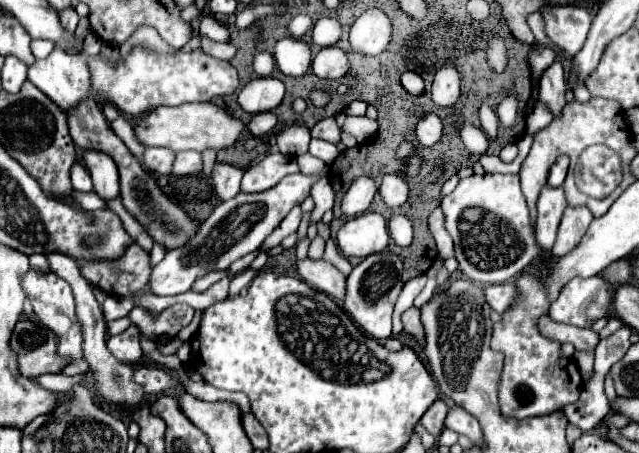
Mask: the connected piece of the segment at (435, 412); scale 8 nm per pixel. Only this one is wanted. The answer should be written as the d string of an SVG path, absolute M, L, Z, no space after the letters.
M435 400L429 410L423 414L421 424L427 428L427 432L431 432L433 436L439 436L443 430L443 420L447 416L447 404L443 400Z

